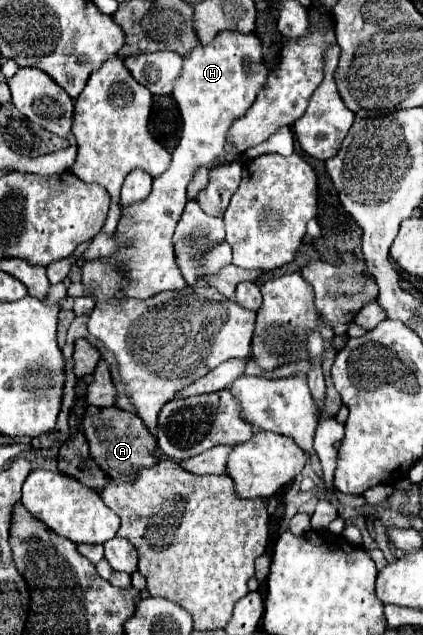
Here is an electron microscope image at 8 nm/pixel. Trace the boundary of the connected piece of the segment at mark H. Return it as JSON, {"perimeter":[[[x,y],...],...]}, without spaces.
{"perimeter":[[[224,29],[216,33],[212,43],[198,43],[188,51],[172,91],[182,115],[180,143],[172,153],[170,167],[154,179],[152,193],[124,211],[124,217],[120,219],[120,229],[124,231],[124,237],[132,237],[132,245],[120,249],[112,261],[92,261],[92,265],[82,267],[82,283],[94,285],[92,295],[96,299],[148,299],[160,291],[186,287],[186,281],[176,269],[172,247],[172,235],[186,205],[186,187],[200,167],[214,169],[224,163],[242,161],[242,153],[238,157],[226,157],[228,131],[232,123],[252,107],[252,101],[256,101],[256,95],[264,89],[268,75],[270,69],[264,61],[262,41],[252,33]]]}

